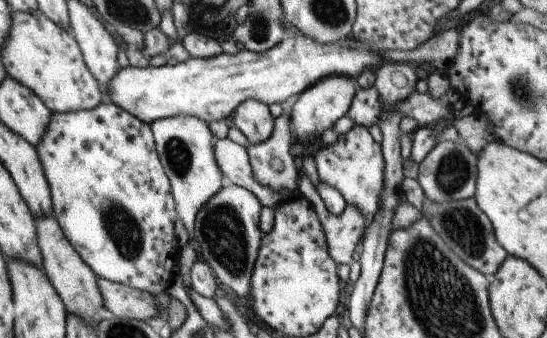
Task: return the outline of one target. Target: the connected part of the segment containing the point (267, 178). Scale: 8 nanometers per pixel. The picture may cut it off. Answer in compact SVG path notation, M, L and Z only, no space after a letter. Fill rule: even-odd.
M291 111L283 112L274 118L273 130L267 140L245 148L248 154L252 177L264 187L287 195L294 189L297 191L297 173L295 162L289 148L293 138L290 134Z

